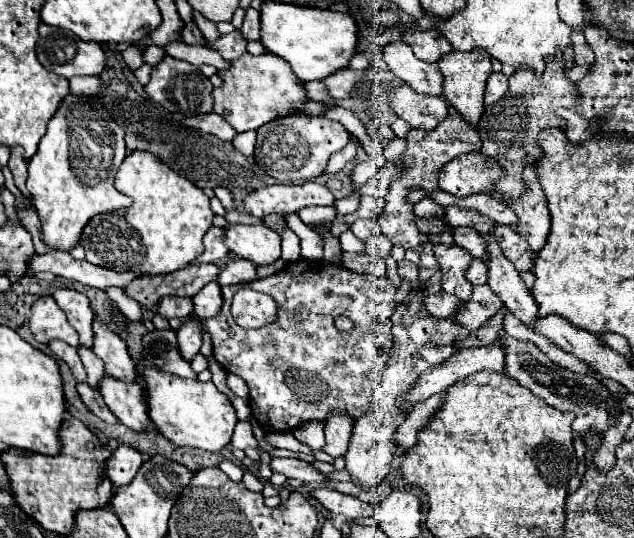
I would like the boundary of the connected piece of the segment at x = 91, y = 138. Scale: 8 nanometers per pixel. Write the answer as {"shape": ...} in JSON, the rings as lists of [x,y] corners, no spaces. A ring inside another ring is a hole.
{"shape":[[[67,94],[61,100],[47,124],[47,134],[39,142],[37,154],[29,158],[27,178],[47,244],[61,252],[69,252],[79,242],[79,234],[89,218],[99,212],[125,208],[133,202],[113,184],[125,156],[125,130],[111,118],[109,110],[97,100],[97,96]]]}

